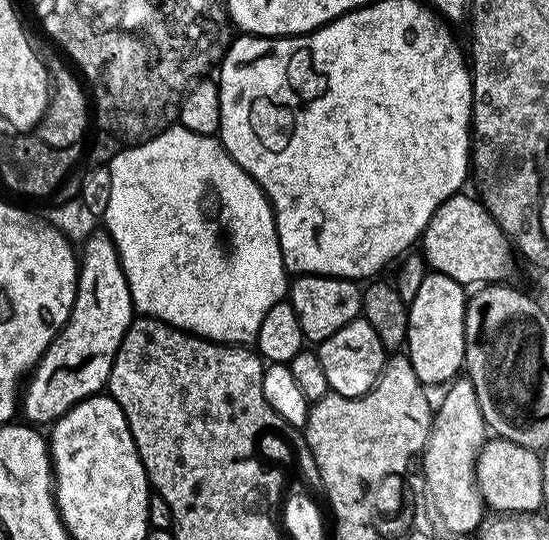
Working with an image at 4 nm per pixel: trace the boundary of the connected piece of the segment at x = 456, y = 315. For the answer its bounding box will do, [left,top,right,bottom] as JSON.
[407,273,466,387]

